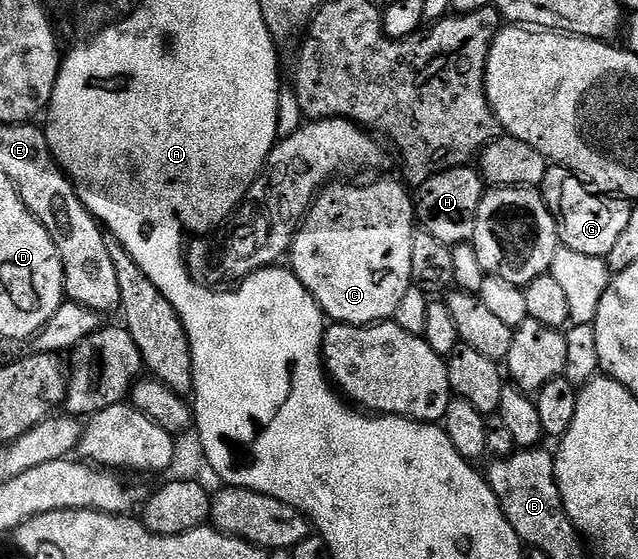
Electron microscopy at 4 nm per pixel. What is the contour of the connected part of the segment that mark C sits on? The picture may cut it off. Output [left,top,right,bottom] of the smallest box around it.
[289,181,417,326]

